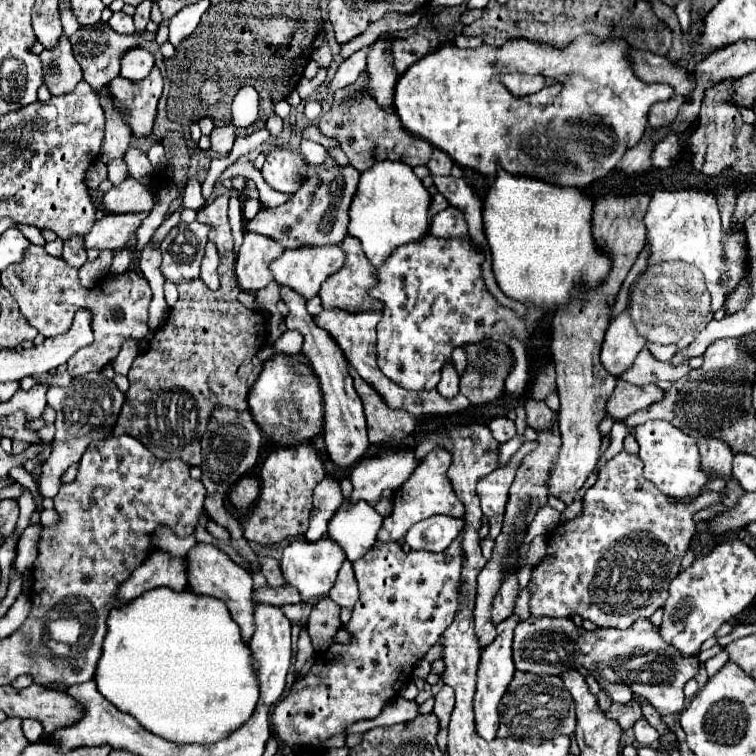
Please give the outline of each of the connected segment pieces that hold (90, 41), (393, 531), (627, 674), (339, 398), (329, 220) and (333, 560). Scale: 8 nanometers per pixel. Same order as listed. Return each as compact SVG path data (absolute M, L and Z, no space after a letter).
M80 27L72 37L70 37L70 43L72 43L72 49L74 49L74 55L76 59L80 61L82 65L82 71L84 71L84 81L90 83L90 87L94 91L100 91L104 85L108 85L114 77L120 75L120 55L136 45L140 45L140 37L142 39L148 39L152 41L154 39L154 33L148 33L148 31L142 31L140 35L118 35L110 29L102 29L102 27Z
M432 449L424 457L424 461L416 467L410 479L396 491L392 513L384 519L384 529L378 533L380 541L402 541L414 523L432 515L450 515L450 517L464 515L464 505L454 493L452 483L448 479L450 461L452 461L452 455L446 449Z
M528 617L526 621L520 621L514 631L514 665L518 671L526 673L538 673L538 675L562 675L566 669L586 669L596 671L598 677L602 677L608 683L624 683L630 687L630 691L638 697L648 699L652 707L658 709L662 717L680 713L684 709L684 685L688 679L696 677L700 669L698 653L694 657L682 657L678 649L662 641L660 627L656 627L650 619L638 619L630 629L602 629L586 631L584 627L576 627L570 617L554 619L554 617Z
M280 287L280 295L282 295L282 301L290 309L284 323L288 329L298 329L304 335L302 353L310 359L312 369L316 371L316 375L320 379L320 389L324 393L324 413L326 413L324 415L324 439L326 439L328 455L336 465L350 467L360 461L360 457L366 453L370 443L368 443L368 435L366 435L364 407L362 407L362 401L354 389L352 377L348 373L348 361L346 361L342 349L338 349L338 343L330 337L330 333L326 333L322 327L314 325L314 317L306 311L304 297L298 297L298 293L294 293L294 289L286 289L286 287Z
M336 167L336 171L326 173L318 171L292 195L292 199L274 209L260 209L260 213L244 225L244 231L264 233L276 239L284 249L296 249L302 245L326 245L326 243L342 243L348 227L348 209L354 199L354 191L358 189L360 173L352 167Z
M322 537L314 543L306 541L306 539L296 539L284 547L280 565L282 565L282 575L284 575L286 585L296 587L302 601L312 601L316 597L330 593L344 559L346 559L346 555L342 553L342 549L328 537Z

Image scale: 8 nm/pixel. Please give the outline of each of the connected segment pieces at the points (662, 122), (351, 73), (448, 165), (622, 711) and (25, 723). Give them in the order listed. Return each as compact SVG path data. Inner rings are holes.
M674 95L674 97L668 99L668 101L656 103L654 109L650 109L650 115L648 115L650 127L654 127L654 129L666 127L666 129L668 129L668 125L678 117L678 111L680 111L682 103L684 103L684 99L678 97L678 95Z
M370 45L364 47L364 49L360 49L360 51L356 51L356 53L352 53L348 59L344 59L344 61L340 63L340 67L338 67L334 79L332 79L330 85L328 85L328 93L330 93L330 95L332 95L336 89L342 89L342 87L346 87L346 85L352 85L352 83L358 79L360 71L366 67L366 57L368 57L368 53L370 53Z
M434 149L432 153L432 159L428 163L428 169L432 175L450 175L450 169L452 169L454 161L440 149Z
M636 697L636 699L632 699L630 703L612 703L612 707L606 711L606 715L608 717L618 717L618 721L620 721L620 727L624 729L624 731L628 731L632 725L634 725L634 721L638 721L640 717L642 717L642 705L640 705L640 699Z
M33 719L22 720L22 730L25 737L31 742L35 743L44 736L44 730L40 722Z

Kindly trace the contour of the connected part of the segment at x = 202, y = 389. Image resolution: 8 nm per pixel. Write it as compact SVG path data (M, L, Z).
M228 195L216 197L198 211L198 221L212 225L208 237L220 253L220 289L210 291L202 279L178 283L178 301L170 309L166 323L156 331L148 349L140 353L130 371L128 405L114 425L112 435L132 435L144 443L158 459L182 459L200 465L200 439L206 433L210 413L218 407L248 409L246 379L252 373L252 357L266 343L266 315L246 309L238 301L238 281L234 277L234 239L228 221Z

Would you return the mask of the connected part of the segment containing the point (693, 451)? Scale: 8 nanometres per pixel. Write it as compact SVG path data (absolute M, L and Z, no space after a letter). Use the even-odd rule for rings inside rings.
M648 421L634 429L634 437L640 445L638 457L644 463L644 477L654 483L662 493L674 497L696 497L702 493L708 481L716 479L714 473L702 471L700 453L696 441L666 421Z

